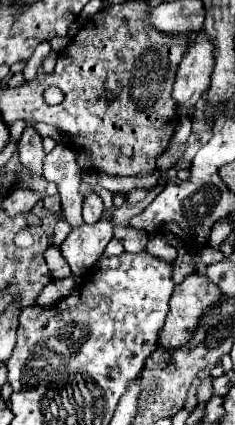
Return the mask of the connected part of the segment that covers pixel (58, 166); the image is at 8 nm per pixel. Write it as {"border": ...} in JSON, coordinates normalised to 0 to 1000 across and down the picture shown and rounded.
{"border":[[[238,341],[196,369],[179,412],[196,426],[230,426],[247,435],[255,473],[264,473],[264,506],[315,534],[349,529],[340,492],[349,492],[349,459],[340,459],[340,426],[349,426],[349,393],[332,388],[332,360],[315,351],[281,351],[281,341]]]}

